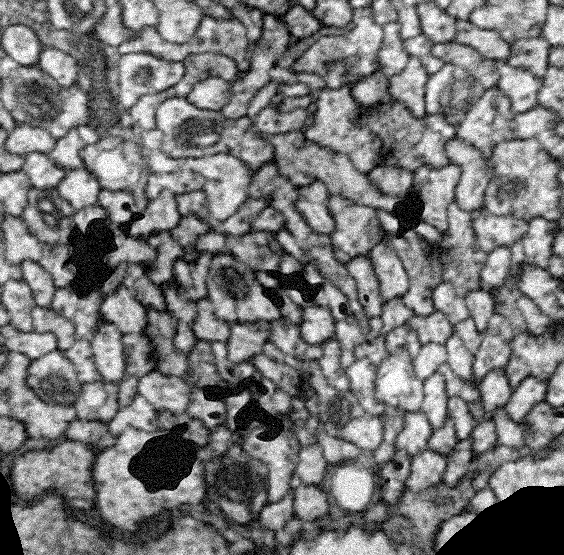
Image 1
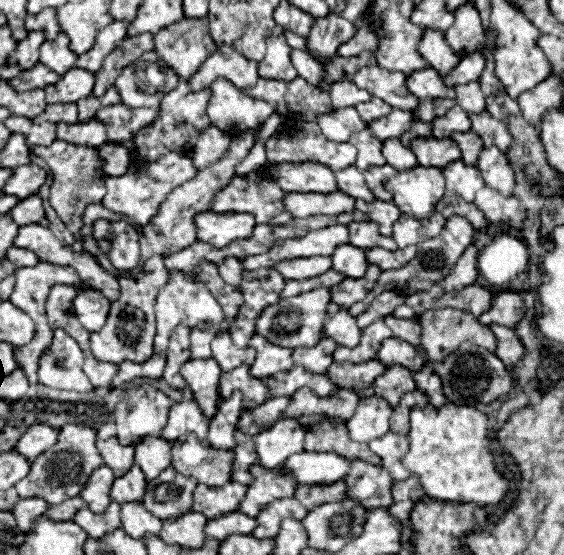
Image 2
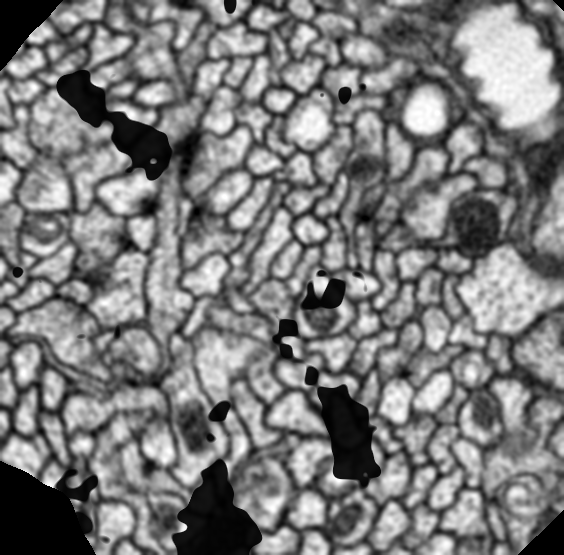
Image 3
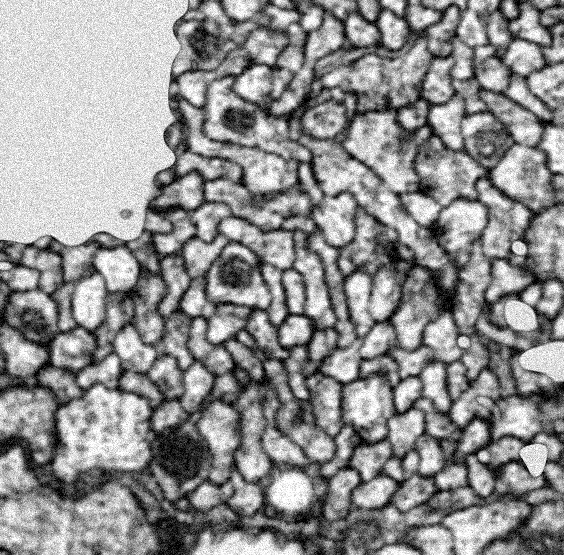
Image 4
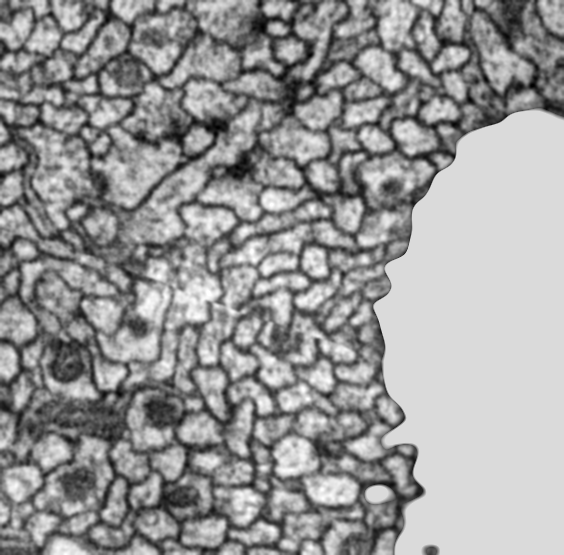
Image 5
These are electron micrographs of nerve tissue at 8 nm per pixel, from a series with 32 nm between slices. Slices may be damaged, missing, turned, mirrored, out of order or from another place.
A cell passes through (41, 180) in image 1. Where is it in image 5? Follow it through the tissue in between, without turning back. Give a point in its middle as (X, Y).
(144, 496)

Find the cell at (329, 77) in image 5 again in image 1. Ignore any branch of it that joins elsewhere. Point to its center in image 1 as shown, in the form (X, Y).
(480, 304)

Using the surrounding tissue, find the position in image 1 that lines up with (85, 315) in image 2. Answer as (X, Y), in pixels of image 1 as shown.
(204, 89)

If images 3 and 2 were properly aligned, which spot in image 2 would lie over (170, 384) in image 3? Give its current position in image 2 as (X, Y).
(130, 285)

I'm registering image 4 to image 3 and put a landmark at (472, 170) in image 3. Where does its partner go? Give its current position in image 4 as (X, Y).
(223, 488)

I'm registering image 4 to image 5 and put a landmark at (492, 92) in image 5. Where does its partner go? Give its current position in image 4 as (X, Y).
(443, 514)

